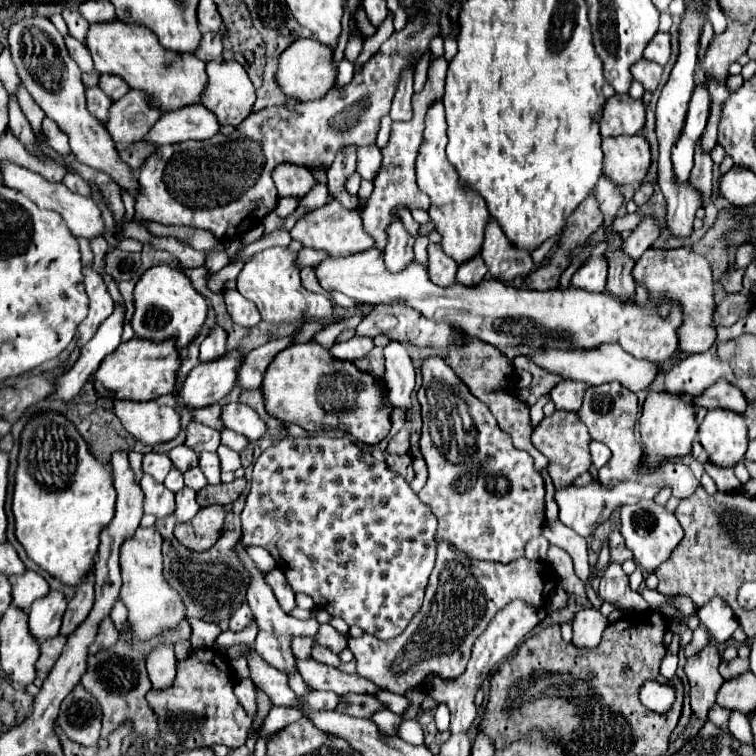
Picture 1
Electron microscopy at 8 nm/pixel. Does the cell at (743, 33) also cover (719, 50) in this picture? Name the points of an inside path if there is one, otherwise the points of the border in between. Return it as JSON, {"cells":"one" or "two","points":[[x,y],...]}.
{"cells":"one","points":[[732,44]]}

